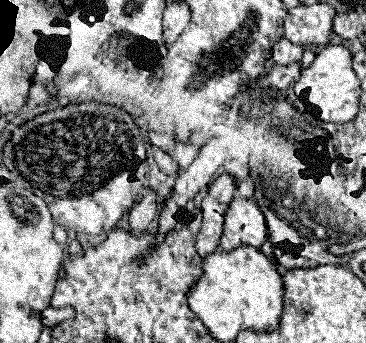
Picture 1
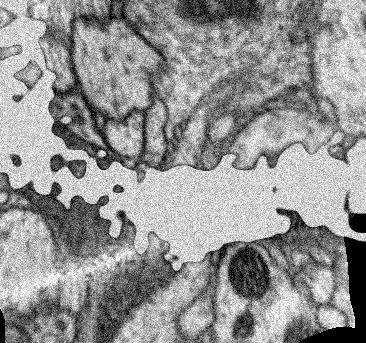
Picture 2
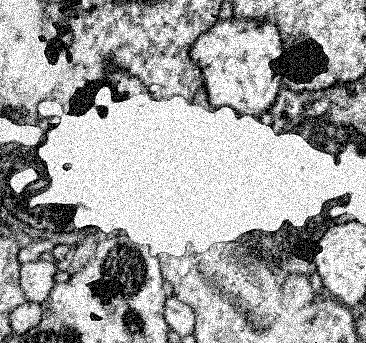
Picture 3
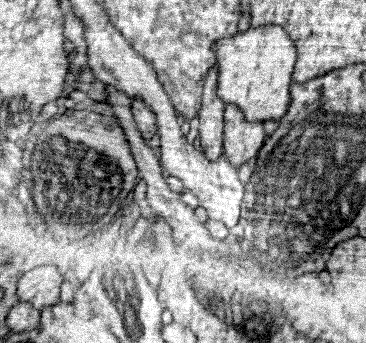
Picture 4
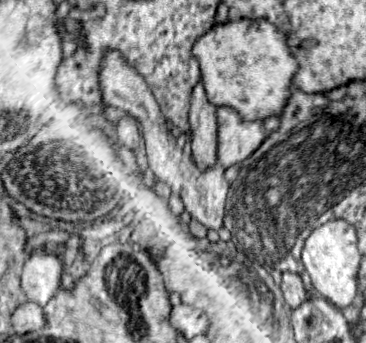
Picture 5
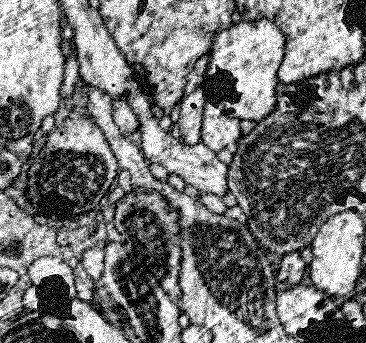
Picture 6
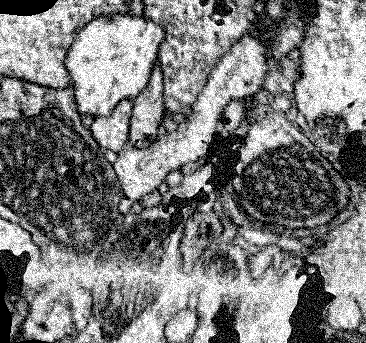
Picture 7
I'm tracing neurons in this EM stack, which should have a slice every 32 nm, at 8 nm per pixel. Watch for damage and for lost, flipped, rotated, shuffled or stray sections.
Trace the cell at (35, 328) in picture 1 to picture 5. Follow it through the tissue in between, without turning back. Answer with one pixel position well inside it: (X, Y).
(2, 87)

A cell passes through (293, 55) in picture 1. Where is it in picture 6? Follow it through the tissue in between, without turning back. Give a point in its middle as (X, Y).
(291, 270)

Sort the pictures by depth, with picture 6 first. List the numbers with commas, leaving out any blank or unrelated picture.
6, 4, 7, 5, 3, 2, 1

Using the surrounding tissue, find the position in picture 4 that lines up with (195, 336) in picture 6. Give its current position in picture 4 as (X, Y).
(179, 338)

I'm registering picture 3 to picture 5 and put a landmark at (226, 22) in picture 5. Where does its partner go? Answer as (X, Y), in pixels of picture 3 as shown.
(232, 22)

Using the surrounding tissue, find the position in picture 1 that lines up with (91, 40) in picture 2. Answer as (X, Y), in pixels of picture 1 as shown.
(260, 312)

